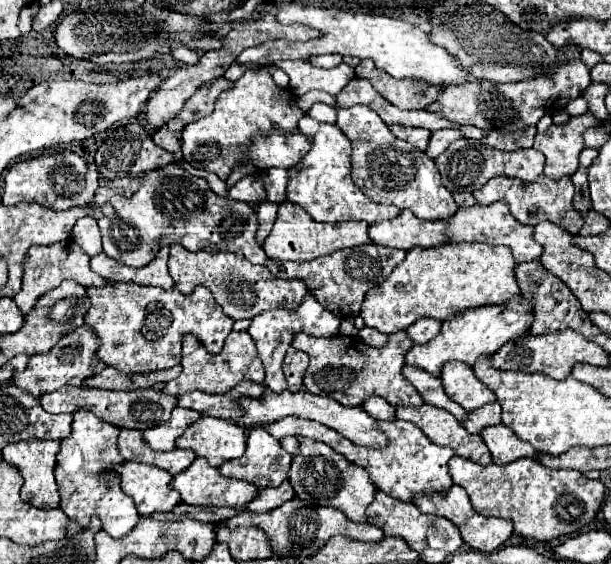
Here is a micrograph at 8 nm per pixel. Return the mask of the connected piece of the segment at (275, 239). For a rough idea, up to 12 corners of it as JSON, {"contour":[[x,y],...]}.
{"contour":[[284,201],[264,241],[278,261],[372,243],[368,223],[318,223]]}

